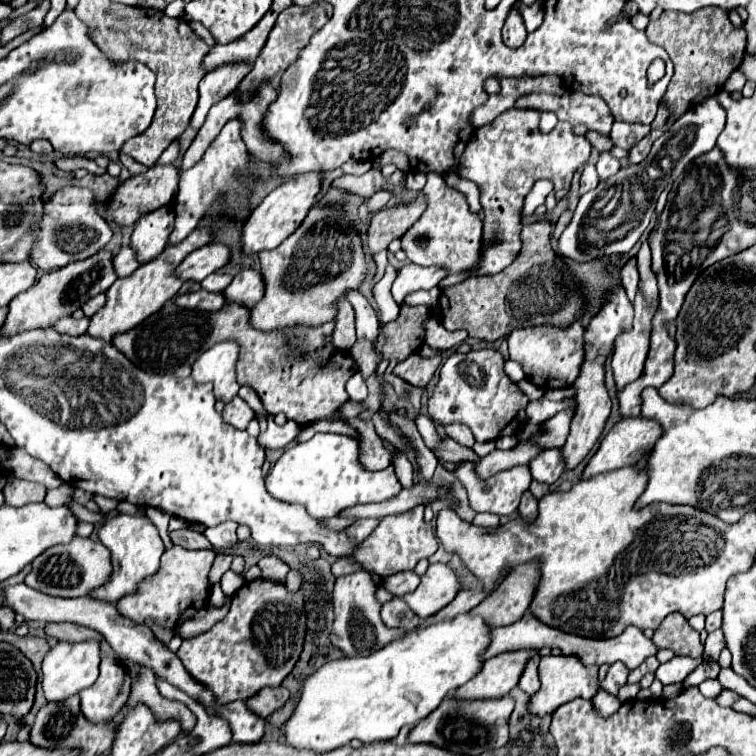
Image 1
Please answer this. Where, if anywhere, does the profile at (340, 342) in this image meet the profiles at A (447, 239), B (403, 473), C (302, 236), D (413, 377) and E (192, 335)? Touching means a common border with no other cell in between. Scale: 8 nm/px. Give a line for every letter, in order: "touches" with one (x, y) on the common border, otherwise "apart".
A: apart
B: apart
C: touches (335, 308)
D: apart
E: touches (331, 340)

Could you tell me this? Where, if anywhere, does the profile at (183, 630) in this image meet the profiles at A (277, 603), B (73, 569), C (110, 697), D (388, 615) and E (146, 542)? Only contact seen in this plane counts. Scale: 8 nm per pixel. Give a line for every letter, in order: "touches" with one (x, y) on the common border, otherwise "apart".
A: touches (213, 624)
B: apart
C: apart
D: apart
E: apart

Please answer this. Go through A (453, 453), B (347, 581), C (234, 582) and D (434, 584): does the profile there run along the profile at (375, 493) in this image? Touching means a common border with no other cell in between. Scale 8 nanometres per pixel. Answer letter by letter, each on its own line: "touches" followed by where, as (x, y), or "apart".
A: apart
B: apart
C: apart
D: apart

